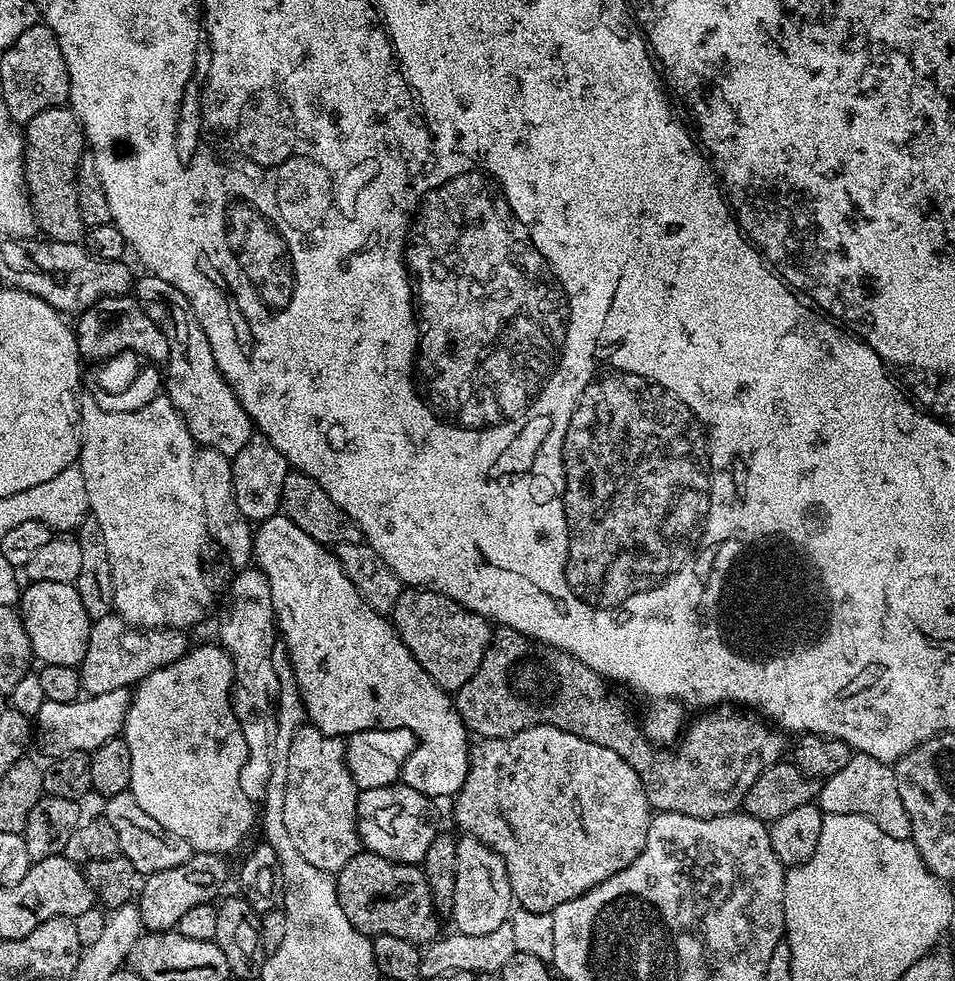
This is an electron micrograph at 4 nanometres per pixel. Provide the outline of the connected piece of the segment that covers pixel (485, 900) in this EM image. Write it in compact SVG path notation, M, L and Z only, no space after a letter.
M467 834L456 841L458 850L458 878L454 882L454 902L450 919L456 923L455 931L462 936L490 934L498 926L509 923L514 911L514 897L510 878L502 858L490 846Z

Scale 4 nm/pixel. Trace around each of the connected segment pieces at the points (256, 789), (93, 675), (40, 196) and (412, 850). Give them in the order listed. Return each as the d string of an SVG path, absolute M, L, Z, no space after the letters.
M249 566L239 569L235 575L220 608L218 643L232 660L232 709L246 738L248 757L240 771L242 794L260 802L270 782L274 701L280 693L272 657L278 643L278 625L266 574L259 567Z
M109 614L92 621L86 658L78 665L80 686L87 695L110 694L110 690L131 689L147 678L155 668L166 666L185 656L190 647L179 628L149 628L141 630L127 624L123 618Z
M71 107L47 108L42 114L34 114L23 125L24 137L24 187L28 201L32 203L32 212L36 216L39 231L49 241L58 244L79 244L86 231L82 222L82 214L78 210L78 190L76 189L76 167L86 152L86 141L80 120L73 114Z
M403 782L363 789L356 797L356 829L361 845L396 864L419 865L438 835L428 804L429 797Z

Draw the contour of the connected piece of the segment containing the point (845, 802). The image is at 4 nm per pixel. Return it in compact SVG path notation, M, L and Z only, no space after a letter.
M858 752L852 755L850 762L838 774L823 781L818 788L818 807L821 812L834 814L858 814L870 818L890 838L899 840L912 839L912 823L910 814L906 814L906 806L902 806L902 797L898 794L896 769L892 764L883 764L878 758L870 758L870 754Z

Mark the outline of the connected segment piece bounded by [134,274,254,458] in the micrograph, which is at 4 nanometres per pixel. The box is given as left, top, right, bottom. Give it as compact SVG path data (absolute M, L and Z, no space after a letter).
M151 274L137 279L134 284L134 300L144 309L144 313L166 334L168 362L166 372L172 377L166 380L166 395L180 416L186 422L192 439L200 448L213 448L218 454L229 458L236 456L242 446L254 435L254 425L240 405L232 387L224 381L224 375L214 362L214 350L206 342L206 334L190 310L190 302L182 290L174 290L170 282Z

